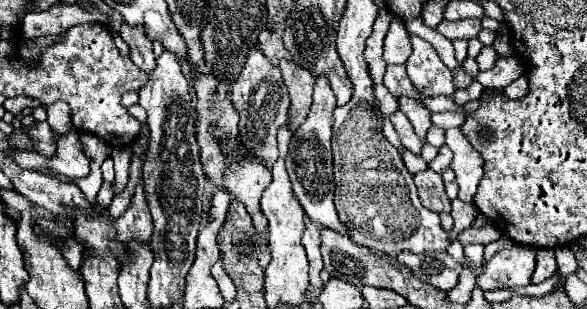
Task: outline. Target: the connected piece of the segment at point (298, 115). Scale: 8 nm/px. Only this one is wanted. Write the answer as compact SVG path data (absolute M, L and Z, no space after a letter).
M281 60L279 68L283 72L283 82L285 82L289 96L291 96L291 108L289 108L291 120L287 126L291 132L295 132L309 114L311 94L313 94L313 76L305 68L291 64L287 60Z

